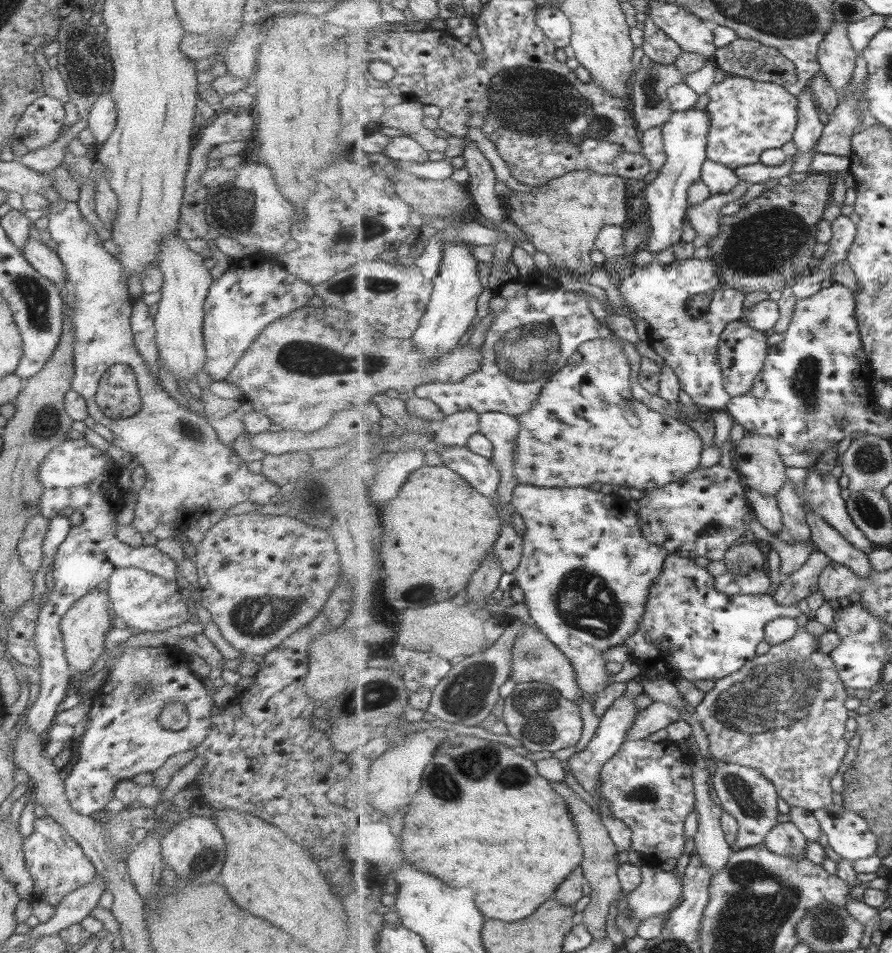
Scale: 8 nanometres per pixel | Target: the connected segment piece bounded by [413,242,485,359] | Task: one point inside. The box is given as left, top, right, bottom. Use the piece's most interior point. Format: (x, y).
(453, 307)

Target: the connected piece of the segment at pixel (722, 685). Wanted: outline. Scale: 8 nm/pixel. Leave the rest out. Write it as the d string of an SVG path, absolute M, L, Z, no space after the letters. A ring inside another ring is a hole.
M803 627L799 628L797 634L787 642L771 646L765 654L757 655L750 660L741 670L731 674L726 678L720 679L715 684L715 689L706 694L704 700L697 706L697 713L701 726L707 732L709 740L709 752L714 760L721 762L737 763L743 766L750 766L760 770L769 780L773 781L773 785L777 787L779 796L789 804L789 806L797 806L805 808L805 810L815 811L823 810L823 807L833 804L832 781L835 774L839 772L843 758L849 750L849 742L845 740L845 724L851 718L849 710L845 708L845 700L850 698L847 696L846 684L838 674L838 666L830 653L826 653L820 649L821 637L807 632Z

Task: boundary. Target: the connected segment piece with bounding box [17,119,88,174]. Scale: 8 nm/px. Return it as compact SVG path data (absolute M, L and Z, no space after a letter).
M78 119L68 127L62 126L58 137L50 145L34 151L28 150L23 156L17 157L17 160L35 172L51 174L54 168L62 164L66 146L87 126L87 119Z

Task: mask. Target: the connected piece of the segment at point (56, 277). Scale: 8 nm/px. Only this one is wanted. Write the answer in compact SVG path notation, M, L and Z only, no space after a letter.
M29 239L21 253L25 261L29 263L31 269L35 269L41 277L51 281L58 290L62 290L64 287L64 267L58 256L53 253L43 242L39 243L32 239Z

